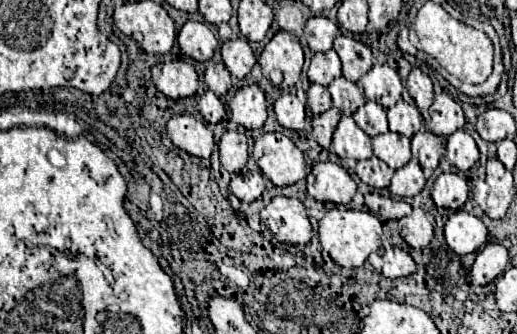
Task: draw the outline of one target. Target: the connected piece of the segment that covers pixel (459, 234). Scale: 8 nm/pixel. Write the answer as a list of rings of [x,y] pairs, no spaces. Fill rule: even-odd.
[[[457,210],[445,224],[445,240],[455,254],[465,256],[469,252],[477,252],[487,242],[487,226],[481,218],[465,210]]]

